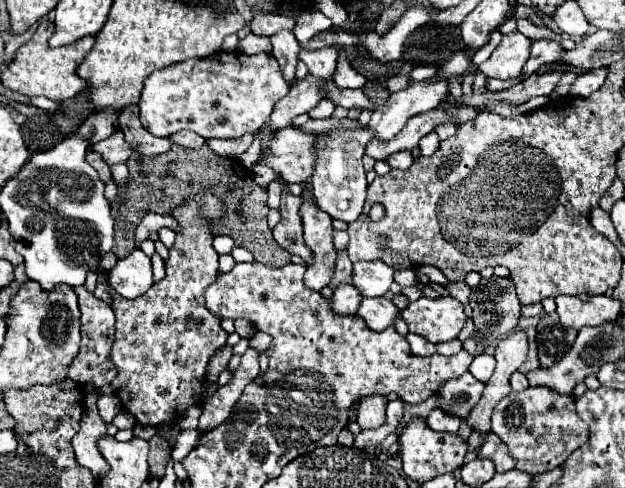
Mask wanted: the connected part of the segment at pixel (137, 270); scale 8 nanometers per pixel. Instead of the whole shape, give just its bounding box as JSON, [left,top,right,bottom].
[108,250,152,300]

